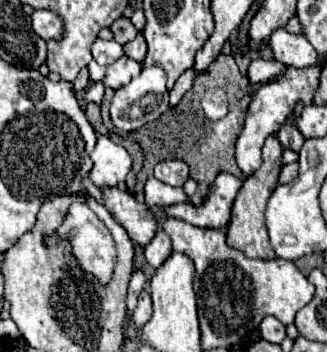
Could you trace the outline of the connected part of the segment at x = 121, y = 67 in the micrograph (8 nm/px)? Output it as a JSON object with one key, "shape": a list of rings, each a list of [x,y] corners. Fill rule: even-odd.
{"shape":[[[127,55],[119,57],[113,65],[109,65],[103,83],[111,89],[119,89],[125,83],[129,83],[129,79],[133,79],[133,75],[137,75],[137,71],[141,71],[141,63],[137,63],[135,59],[129,59]]]}

